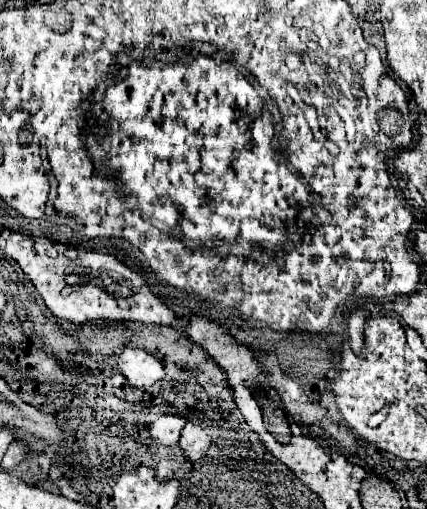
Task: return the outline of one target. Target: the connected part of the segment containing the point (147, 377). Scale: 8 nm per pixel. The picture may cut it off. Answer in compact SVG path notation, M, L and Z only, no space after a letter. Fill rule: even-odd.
M125 348L119 354L117 364L123 376L129 380L129 384L139 386L139 388L153 386L155 382L159 382L165 376L161 362L153 354L139 350L139 348Z

